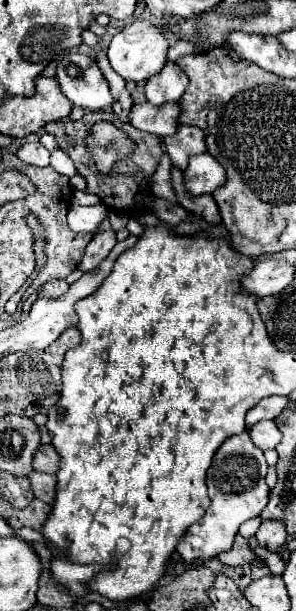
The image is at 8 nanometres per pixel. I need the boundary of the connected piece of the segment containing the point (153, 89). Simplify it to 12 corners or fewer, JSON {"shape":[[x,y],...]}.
{"shape":[[175,62],[147,80],[145,96],[155,106],[179,100],[189,78]]}

